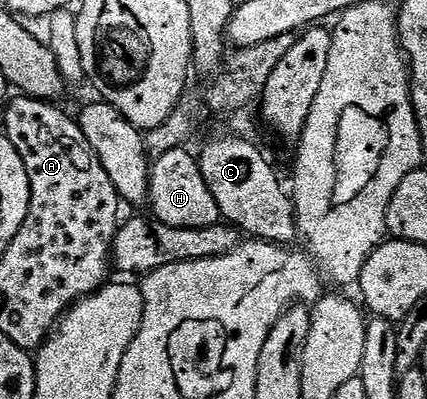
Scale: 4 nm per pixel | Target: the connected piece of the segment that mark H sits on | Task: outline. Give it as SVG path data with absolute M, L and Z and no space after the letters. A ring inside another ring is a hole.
M174 147L152 162L149 207L155 210L154 218L158 222L181 229L214 227L221 219L217 201L213 201L213 193L209 193L209 185L205 185L198 158L183 147Z

